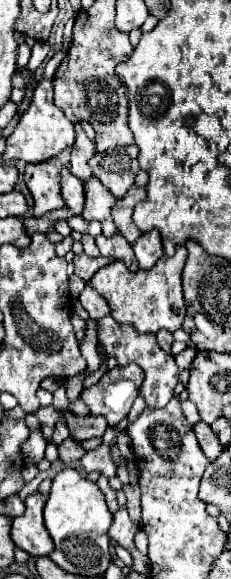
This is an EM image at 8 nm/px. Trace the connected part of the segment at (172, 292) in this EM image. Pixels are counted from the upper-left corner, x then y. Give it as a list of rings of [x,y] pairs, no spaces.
[[[180,244],[176,246],[174,256],[162,256],[154,268],[150,270],[136,270],[130,272],[124,262],[114,260],[108,266],[100,268],[96,276],[92,276],[90,286],[98,290],[108,306],[110,314],[114,320],[120,324],[132,324],[140,332],[152,332],[156,334],[158,330],[166,328],[170,332],[178,330],[184,320],[184,296],[182,296],[182,268],[186,262],[186,248]]]

